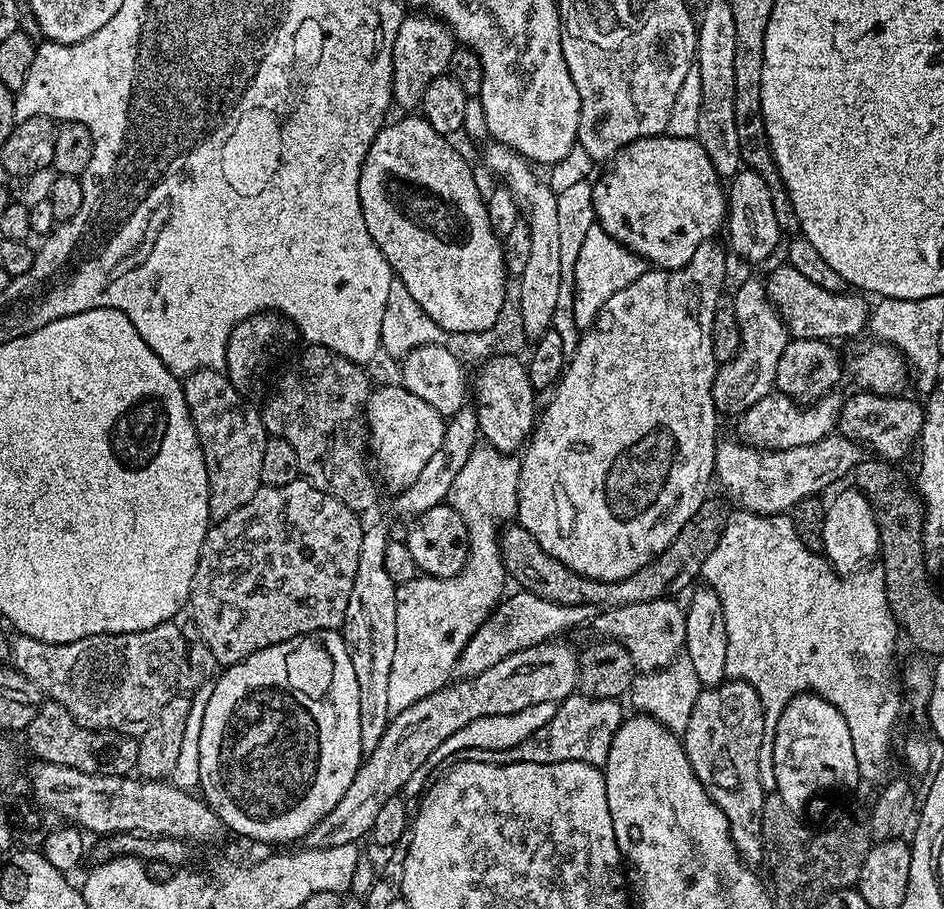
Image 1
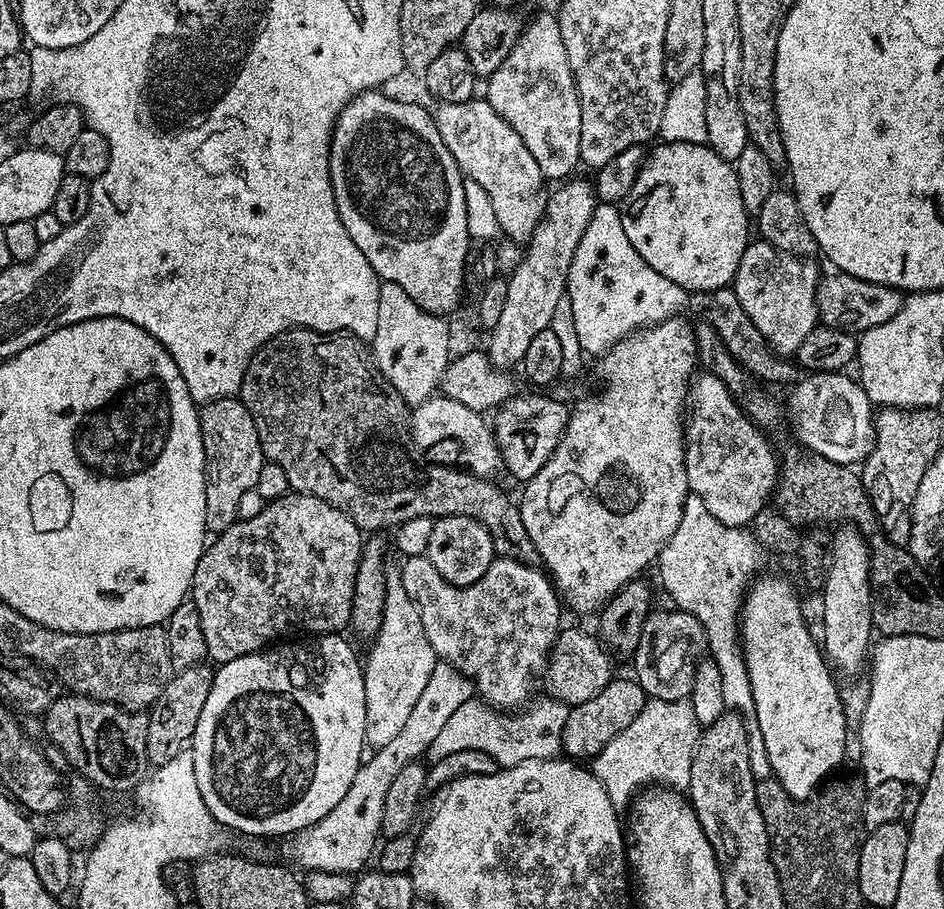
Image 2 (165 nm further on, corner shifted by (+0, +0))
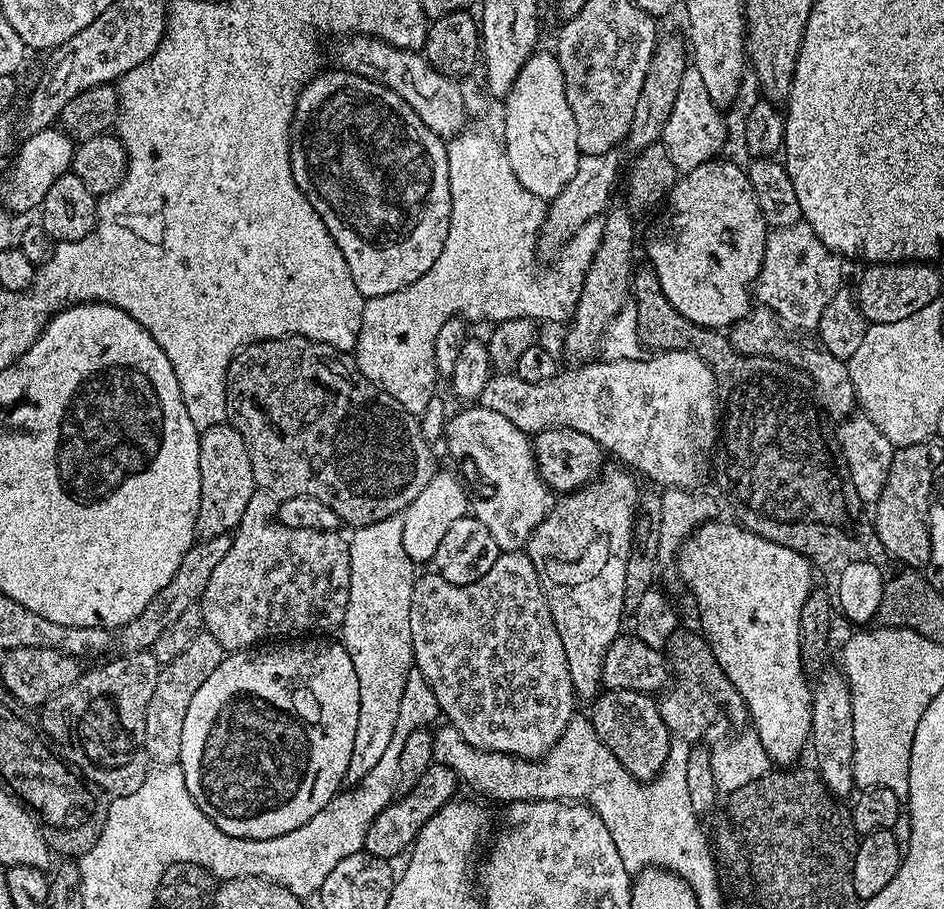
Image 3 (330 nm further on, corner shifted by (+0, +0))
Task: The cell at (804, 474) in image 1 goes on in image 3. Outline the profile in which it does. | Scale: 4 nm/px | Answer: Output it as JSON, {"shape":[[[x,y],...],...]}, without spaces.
{"shape":[[[660,350],[652,357],[638,360],[621,360],[619,358],[611,358],[612,360],[593,359],[591,362],[581,363],[579,366],[572,366],[569,372],[564,370],[557,371],[554,378],[550,378],[546,382],[526,382],[522,378],[518,378],[515,374],[493,374],[489,376],[486,386],[482,390],[479,403],[483,407],[494,410],[494,414],[502,414],[502,418],[510,418],[510,422],[514,422],[514,426],[518,426],[518,430],[535,434],[546,430],[547,428],[569,428],[570,430],[578,430],[578,434],[590,434],[590,438],[594,438],[594,442],[598,442],[601,449],[605,453],[613,452],[624,463],[629,464],[629,469],[641,472],[644,476],[649,476],[652,480],[665,480],[668,486],[692,486],[696,480],[696,452],[704,452],[713,447],[717,443],[718,428],[718,389],[716,387],[716,374],[708,367],[703,357],[696,356],[693,352],[681,352],[679,350]]]}

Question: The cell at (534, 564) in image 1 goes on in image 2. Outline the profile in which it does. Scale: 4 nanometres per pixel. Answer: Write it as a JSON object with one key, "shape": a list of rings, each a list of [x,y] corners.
{"shape":[[[290,328],[267,340],[252,355],[238,393],[238,398],[254,418],[265,461],[282,466],[289,489],[330,502],[368,534],[388,523],[399,526],[405,520],[419,516],[474,518],[486,526],[497,557],[535,565],[538,560],[536,547],[530,534],[526,534],[517,501],[492,484],[496,482],[477,476],[475,471],[459,472],[444,464],[423,464],[421,453],[412,445],[412,434],[406,423],[410,408],[400,391],[352,349],[351,339],[324,338],[321,344],[316,344],[316,340],[317,333],[309,328]]]}

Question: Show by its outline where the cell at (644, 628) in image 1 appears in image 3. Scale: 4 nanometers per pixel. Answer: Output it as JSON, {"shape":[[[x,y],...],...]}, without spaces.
{"shape":[[[677,630],[671,635],[666,656],[670,661],[673,684],[665,689],[658,700],[659,712],[668,731],[689,744],[701,741],[701,737],[714,726],[720,728],[729,724],[734,728],[732,730],[738,730],[748,720],[748,711],[738,690],[718,666],[717,659],[714,658],[703,635],[693,632]]]}

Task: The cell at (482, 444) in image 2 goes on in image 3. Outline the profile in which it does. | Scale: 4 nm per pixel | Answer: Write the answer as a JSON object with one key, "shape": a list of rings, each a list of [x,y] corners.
{"shape":[[[464,406],[457,416],[447,417],[442,435],[448,443],[452,456],[465,456],[472,463],[480,485],[470,512],[482,522],[501,552],[519,552],[527,545],[535,530],[548,514],[550,489],[536,469],[536,455],[532,452],[529,433],[518,430],[510,418],[494,414],[494,410],[483,406]]]}

